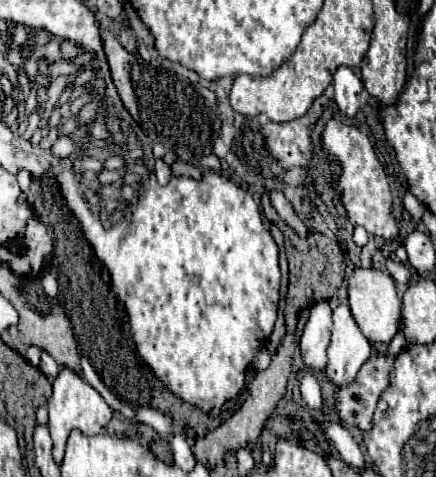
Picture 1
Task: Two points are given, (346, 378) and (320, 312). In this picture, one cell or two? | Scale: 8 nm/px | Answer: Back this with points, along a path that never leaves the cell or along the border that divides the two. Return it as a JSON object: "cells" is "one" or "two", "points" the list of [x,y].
{"cells":"two","points":[[324,370],[324,367],[326,367],[327,363],[327,348],[331,341],[331,334],[333,329],[333,311]]}

